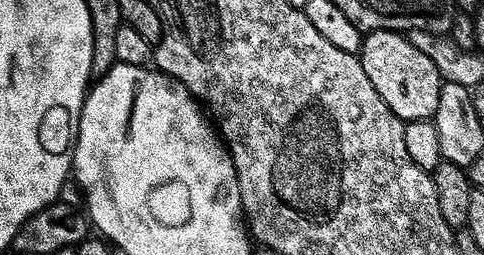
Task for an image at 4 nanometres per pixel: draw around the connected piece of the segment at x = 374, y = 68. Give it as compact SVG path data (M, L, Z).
M383 29L365 34L360 60L380 99L392 107L401 121L409 123L434 120L440 107L440 91L444 82L436 63L432 63L424 51L412 47L409 36Z

